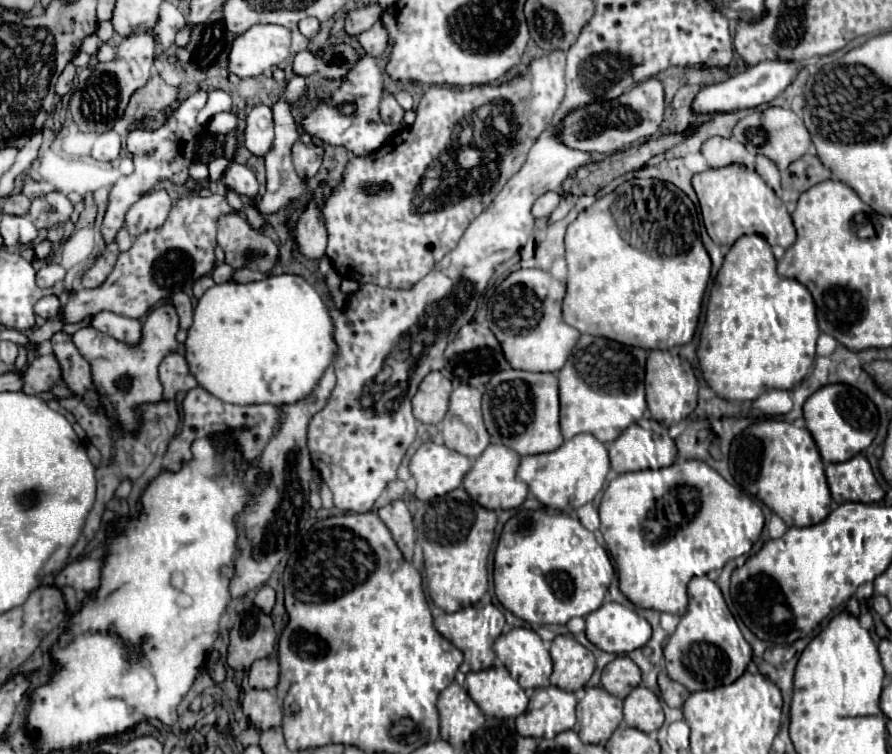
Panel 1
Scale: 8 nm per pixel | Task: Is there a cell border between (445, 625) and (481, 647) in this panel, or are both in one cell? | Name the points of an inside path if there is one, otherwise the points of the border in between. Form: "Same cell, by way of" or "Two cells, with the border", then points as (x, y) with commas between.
Same cell, by way of (459, 642)

